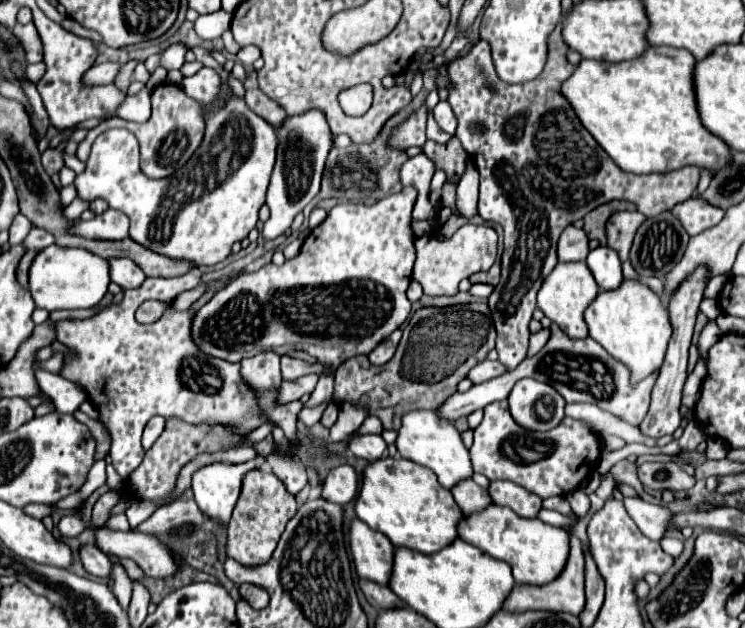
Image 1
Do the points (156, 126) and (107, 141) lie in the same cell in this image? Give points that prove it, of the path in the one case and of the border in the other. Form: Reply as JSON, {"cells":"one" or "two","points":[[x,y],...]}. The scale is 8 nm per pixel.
{"cells":"two","points":[[85,163],[88,161],[91,145],[103,131],[112,128],[127,128],[138,139],[140,169],[143,172]]}

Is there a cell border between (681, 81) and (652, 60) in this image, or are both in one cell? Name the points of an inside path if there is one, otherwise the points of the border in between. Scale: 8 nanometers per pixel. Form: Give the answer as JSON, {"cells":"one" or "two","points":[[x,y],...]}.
{"cells":"one","points":[[669,65]]}

